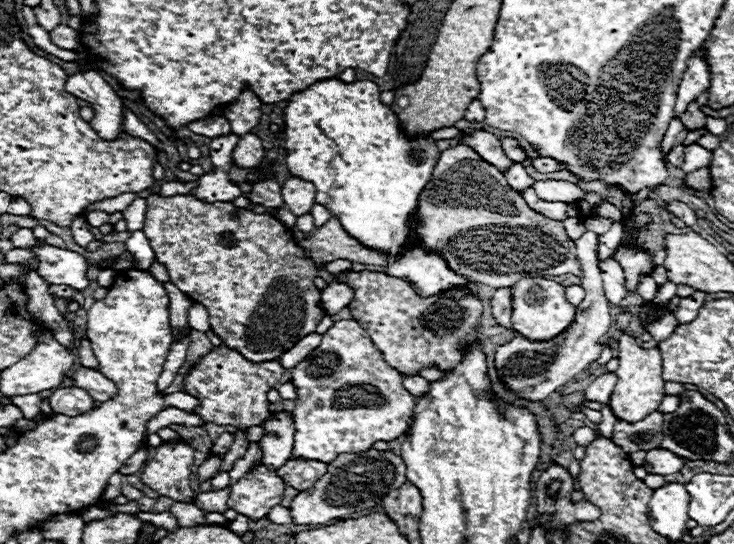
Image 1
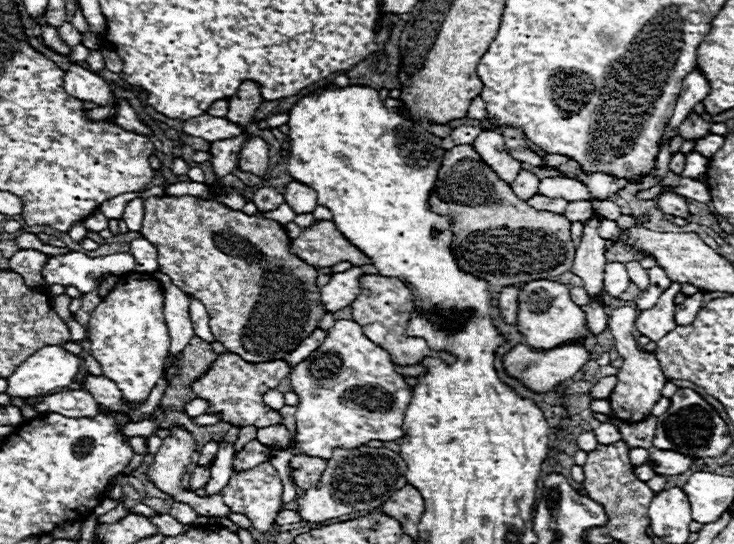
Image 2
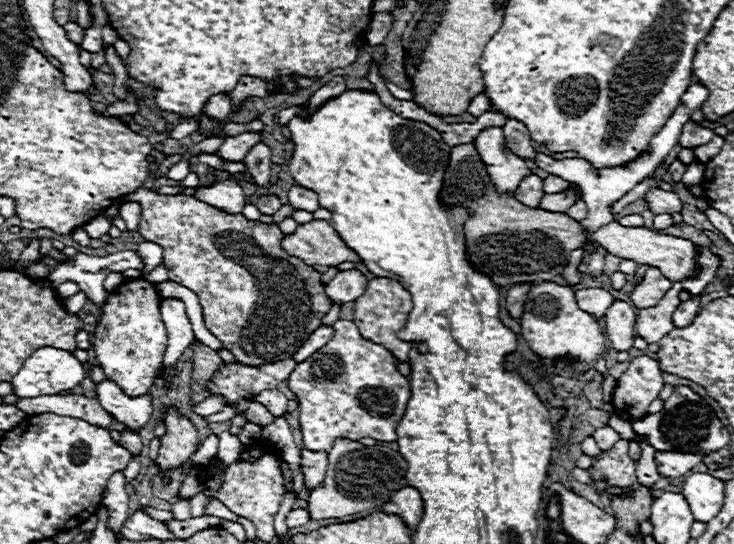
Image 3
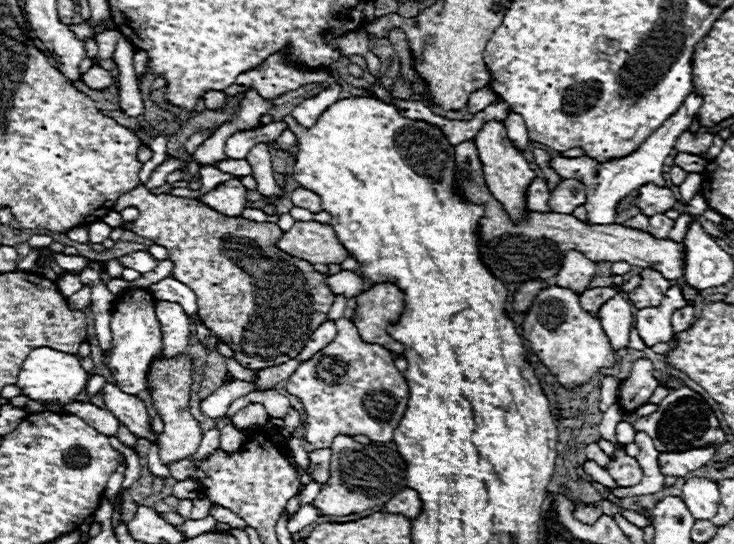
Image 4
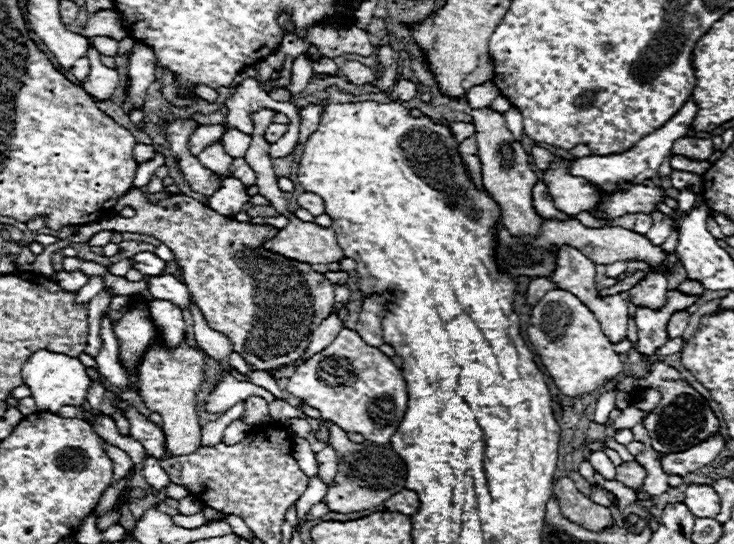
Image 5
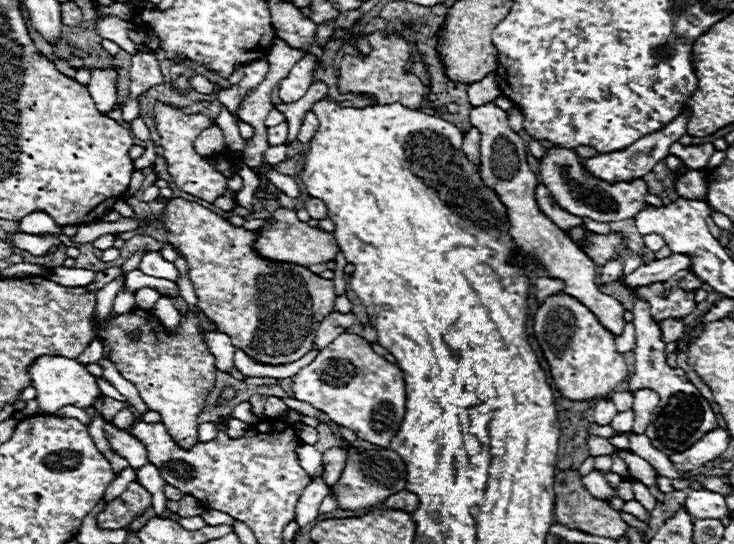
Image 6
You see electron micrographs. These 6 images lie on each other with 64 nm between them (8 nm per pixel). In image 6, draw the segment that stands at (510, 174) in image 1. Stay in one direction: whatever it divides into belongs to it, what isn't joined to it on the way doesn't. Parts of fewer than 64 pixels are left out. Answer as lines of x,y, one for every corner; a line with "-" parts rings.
538,184
538,188
536,188
536,202
540,204
540,210
542,210
542,212
544,212
544,214
546,214
558,228
562,228
562,230
568,232
568,230
580,226
580,228
586,230
582,218
572,216
572,214
568,214
566,210
562,210
562,208
552,200
548,188
542,186
542,184

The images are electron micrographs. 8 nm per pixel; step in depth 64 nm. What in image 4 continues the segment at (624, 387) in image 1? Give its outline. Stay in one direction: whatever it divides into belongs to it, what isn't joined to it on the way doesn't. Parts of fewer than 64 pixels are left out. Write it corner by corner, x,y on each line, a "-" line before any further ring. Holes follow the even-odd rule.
620,294
610,298
606,304
602,304
598,312
598,320
602,322
602,328
612,344
612,348
624,348
628,346
628,334
634,322
630,302
626,302
-
640,360
632,368
632,376
626,378
618,388
618,404
624,412
632,412
644,406
654,388
658,388
658,380
652,376
652,362

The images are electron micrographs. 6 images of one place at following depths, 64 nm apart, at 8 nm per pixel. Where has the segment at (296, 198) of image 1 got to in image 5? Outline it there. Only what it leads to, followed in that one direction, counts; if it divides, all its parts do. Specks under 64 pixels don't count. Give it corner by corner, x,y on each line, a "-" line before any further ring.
304,192
304,194
298,196
298,206
300,208
306,208
312,216
320,216
320,214
326,212
322,198
316,196
316,194
308,194
308,192

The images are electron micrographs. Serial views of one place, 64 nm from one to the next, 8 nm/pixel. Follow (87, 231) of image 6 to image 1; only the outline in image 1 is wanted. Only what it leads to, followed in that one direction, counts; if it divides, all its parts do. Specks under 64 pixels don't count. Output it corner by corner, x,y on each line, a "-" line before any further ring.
152,194
146,198
146,222
142,232
150,240
158,262
168,270
170,282
194,302
206,306
212,332
246,360
278,360
298,340
316,332
318,322
324,318
320,290
314,286
318,268
302,256
302,248
296,246
292,230
274,216
254,214
250,210
236,208
232,202
208,204
192,194

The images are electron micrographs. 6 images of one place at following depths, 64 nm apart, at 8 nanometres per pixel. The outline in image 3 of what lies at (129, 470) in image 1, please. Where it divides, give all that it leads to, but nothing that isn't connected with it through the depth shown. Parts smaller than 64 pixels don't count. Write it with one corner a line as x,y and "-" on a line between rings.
122,430
122,432
120,432
120,446
128,448
128,452
132,452
134,456
138,456
140,450
142,450
140,436
138,436
136,432
130,432
130,430

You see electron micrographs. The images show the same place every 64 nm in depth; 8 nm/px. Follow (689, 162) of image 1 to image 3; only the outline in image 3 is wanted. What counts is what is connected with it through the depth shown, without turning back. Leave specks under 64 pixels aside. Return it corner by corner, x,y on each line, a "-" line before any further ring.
692,164
684,172
684,186
688,186
688,184
696,186
702,182
702,178
704,178
704,164

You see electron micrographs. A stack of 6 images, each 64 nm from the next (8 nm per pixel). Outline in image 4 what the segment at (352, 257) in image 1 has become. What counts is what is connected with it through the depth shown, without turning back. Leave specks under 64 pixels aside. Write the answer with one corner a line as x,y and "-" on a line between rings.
294,222
294,226
280,236
276,248
310,264
340,264
350,258
332,226
320,222

